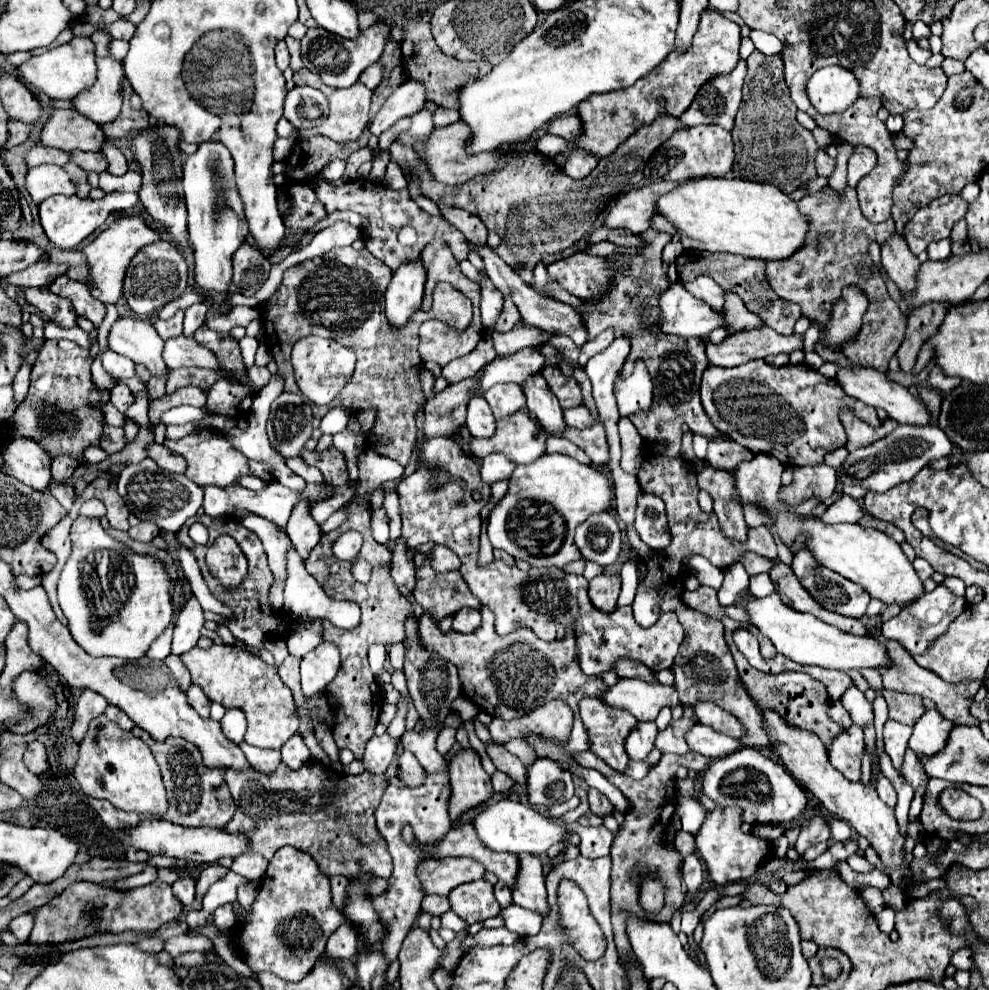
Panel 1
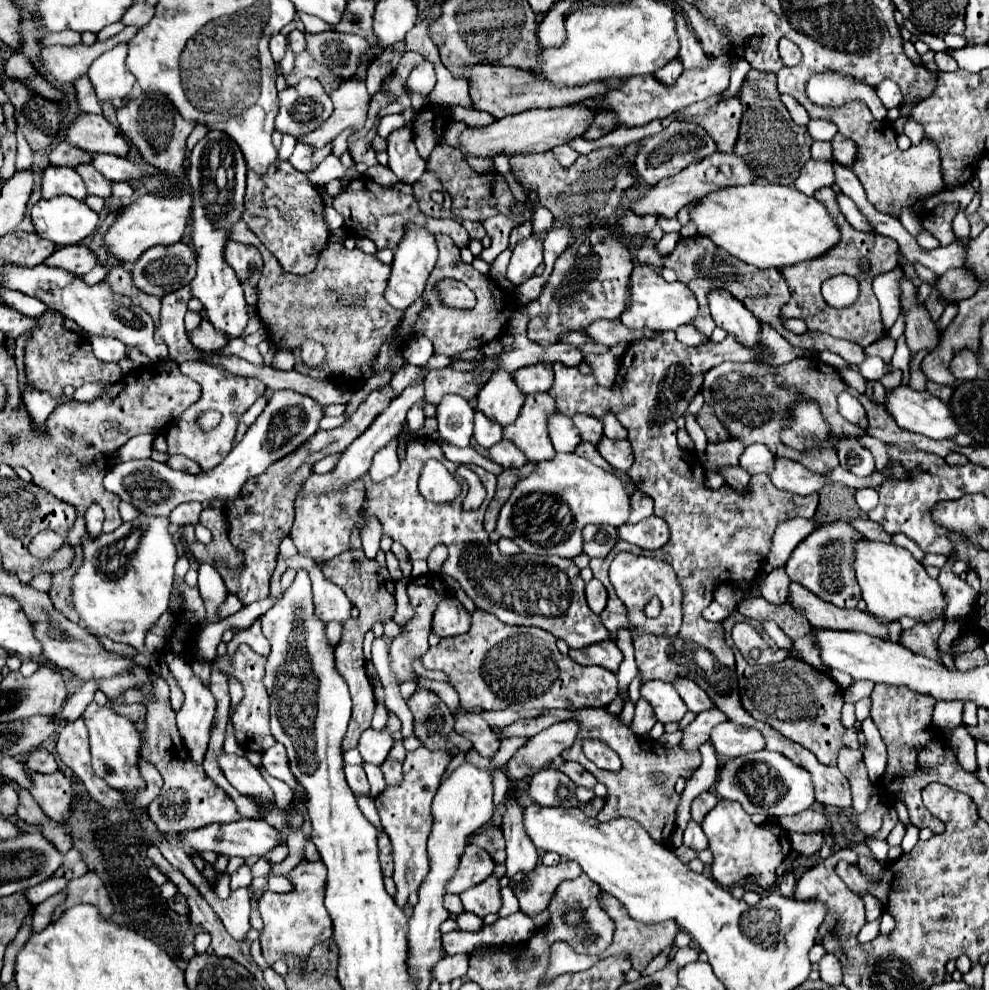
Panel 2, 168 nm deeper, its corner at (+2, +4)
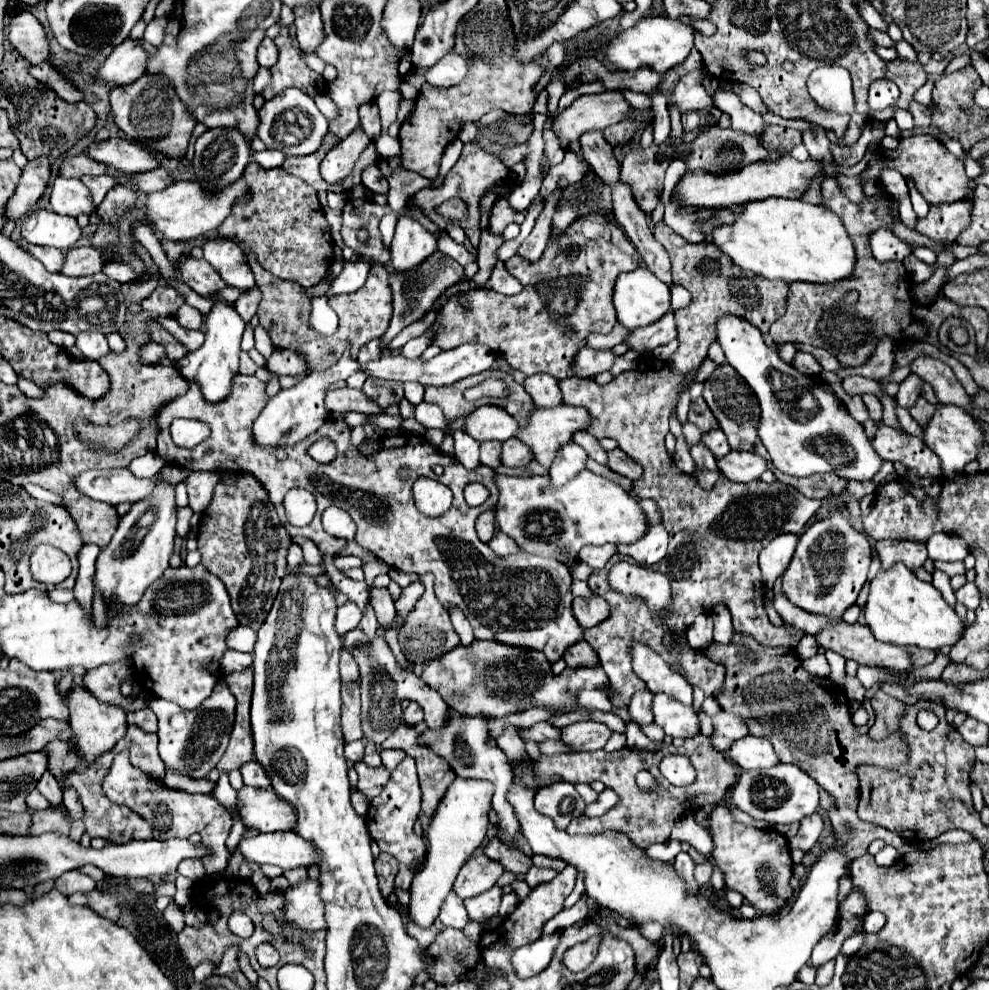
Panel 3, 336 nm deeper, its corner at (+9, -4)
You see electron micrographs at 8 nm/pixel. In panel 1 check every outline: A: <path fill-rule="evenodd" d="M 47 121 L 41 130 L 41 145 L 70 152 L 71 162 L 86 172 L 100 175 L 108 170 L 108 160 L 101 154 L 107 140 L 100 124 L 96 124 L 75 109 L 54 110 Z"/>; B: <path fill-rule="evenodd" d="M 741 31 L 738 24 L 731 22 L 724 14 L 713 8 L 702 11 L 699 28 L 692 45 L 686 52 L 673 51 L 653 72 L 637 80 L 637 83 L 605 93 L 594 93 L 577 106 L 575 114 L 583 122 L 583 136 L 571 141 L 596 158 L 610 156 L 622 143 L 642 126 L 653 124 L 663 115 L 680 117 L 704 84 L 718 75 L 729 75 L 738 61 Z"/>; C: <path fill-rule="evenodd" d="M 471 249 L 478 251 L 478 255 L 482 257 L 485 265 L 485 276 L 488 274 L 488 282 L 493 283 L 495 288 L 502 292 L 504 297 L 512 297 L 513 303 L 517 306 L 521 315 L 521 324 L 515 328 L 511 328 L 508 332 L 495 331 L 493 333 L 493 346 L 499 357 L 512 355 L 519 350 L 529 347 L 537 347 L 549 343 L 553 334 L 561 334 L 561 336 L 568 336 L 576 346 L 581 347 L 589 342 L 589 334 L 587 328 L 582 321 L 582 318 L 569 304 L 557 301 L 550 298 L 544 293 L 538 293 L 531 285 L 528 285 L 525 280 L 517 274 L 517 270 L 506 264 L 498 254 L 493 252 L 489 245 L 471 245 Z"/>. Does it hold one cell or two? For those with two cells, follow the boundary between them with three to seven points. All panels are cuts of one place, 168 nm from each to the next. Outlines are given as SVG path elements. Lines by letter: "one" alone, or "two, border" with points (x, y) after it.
A: two, border (70, 152), (72, 150), (86, 150), (100, 153)
B: one
C: two, border (521, 323), (535, 326), (552, 334)

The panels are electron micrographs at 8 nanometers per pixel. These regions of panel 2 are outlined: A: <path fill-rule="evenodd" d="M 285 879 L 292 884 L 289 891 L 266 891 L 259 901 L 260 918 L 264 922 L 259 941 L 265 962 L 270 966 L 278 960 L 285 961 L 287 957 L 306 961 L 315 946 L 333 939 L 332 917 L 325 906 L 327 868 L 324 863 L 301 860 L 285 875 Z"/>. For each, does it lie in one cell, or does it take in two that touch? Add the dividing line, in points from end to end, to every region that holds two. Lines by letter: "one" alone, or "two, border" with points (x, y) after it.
A: one

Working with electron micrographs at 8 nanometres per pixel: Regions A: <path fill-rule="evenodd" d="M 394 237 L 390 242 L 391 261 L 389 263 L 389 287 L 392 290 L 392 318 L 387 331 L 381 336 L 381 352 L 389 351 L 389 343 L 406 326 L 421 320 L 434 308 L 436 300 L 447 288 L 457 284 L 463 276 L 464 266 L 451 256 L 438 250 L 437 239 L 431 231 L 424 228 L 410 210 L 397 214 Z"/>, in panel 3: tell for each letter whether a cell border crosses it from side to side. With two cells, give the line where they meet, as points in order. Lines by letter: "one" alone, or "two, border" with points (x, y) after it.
A: two, border (437, 250), (407, 270), (390, 270)

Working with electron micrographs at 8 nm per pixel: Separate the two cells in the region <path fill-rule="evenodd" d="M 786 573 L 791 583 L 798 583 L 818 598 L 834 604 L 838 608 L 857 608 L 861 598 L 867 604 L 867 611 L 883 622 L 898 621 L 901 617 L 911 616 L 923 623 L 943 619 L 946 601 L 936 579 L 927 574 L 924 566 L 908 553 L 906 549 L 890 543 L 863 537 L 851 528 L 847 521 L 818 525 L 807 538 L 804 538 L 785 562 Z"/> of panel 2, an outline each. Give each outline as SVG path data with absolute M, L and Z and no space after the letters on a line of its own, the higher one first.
M847 521L818 525L814 532L796 546L785 562L789 580L801 584L818 598L838 608L857 608L862 595L853 570L853 545L862 537Z
M862 537L853 545L853 570L858 582L862 599L867 604L867 611L883 622L898 621L901 617L911 616L923 623L943 619L946 601L936 579L927 574L924 566L908 553L906 549L890 543Z

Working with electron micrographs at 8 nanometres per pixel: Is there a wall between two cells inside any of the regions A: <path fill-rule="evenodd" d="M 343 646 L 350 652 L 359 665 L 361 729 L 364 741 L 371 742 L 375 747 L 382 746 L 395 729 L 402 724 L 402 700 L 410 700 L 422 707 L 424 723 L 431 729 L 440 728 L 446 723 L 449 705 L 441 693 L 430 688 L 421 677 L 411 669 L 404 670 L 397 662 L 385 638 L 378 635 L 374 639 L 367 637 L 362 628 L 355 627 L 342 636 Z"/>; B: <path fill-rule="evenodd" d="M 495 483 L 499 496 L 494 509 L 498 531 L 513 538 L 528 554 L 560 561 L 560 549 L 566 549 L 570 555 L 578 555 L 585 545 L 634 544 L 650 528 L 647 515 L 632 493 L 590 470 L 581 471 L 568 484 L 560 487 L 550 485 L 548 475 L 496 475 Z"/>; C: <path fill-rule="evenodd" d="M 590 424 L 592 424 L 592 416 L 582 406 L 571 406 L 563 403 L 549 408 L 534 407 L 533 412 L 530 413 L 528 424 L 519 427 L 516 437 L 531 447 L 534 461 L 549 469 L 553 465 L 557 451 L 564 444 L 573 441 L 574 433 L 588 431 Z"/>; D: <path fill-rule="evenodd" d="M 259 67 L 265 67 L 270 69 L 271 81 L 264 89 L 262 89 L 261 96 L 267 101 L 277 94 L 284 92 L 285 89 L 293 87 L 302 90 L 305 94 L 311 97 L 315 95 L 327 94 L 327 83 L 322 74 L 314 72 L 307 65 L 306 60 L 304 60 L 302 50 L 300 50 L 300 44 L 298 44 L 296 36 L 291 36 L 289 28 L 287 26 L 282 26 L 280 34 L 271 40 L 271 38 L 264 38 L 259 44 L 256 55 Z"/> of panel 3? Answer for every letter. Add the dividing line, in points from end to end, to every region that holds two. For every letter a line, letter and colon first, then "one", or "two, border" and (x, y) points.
A: one
B: one
C: one
D: two, border (274, 40), (277, 58), (270, 68)

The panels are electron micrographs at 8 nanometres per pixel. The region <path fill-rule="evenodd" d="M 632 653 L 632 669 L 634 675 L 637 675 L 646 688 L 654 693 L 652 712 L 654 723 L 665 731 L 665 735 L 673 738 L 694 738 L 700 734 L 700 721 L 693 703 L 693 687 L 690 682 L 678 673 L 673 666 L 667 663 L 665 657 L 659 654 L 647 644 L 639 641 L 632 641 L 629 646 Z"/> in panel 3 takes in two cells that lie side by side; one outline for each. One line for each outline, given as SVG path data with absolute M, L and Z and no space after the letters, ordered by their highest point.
M632 641L632 669L651 693L664 693L685 705L693 703L693 687L690 682L667 663L665 657L647 644Z
M654 693L654 723L673 738L694 738L700 734L700 721L693 705L685 705L664 693Z

